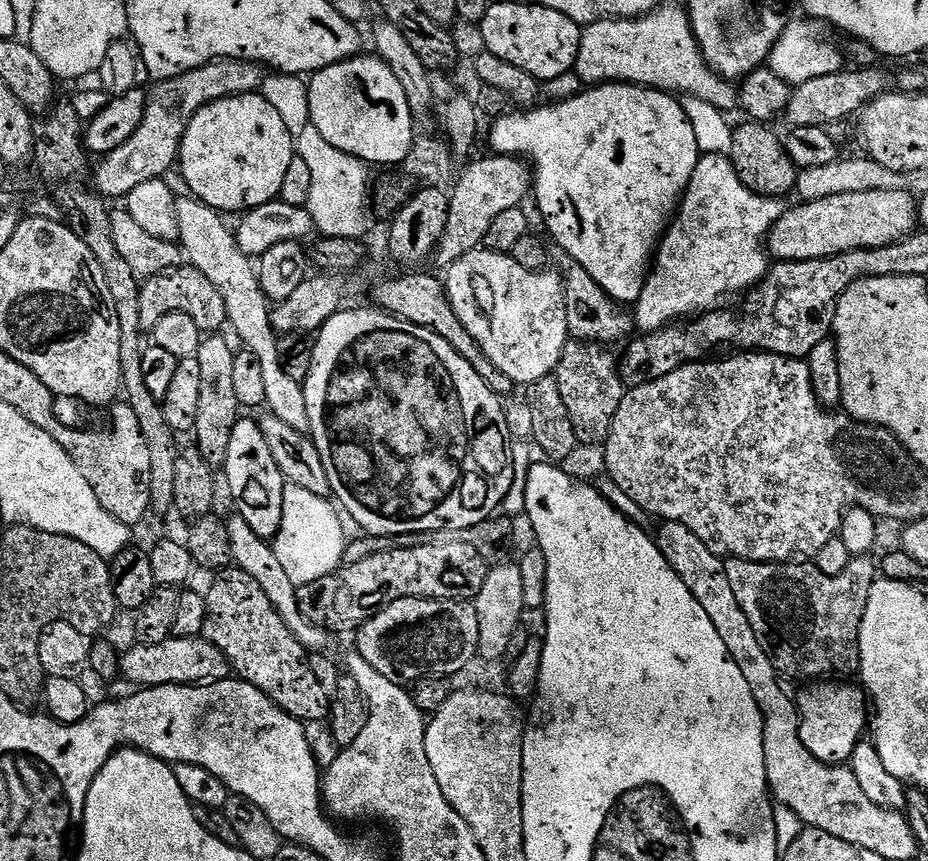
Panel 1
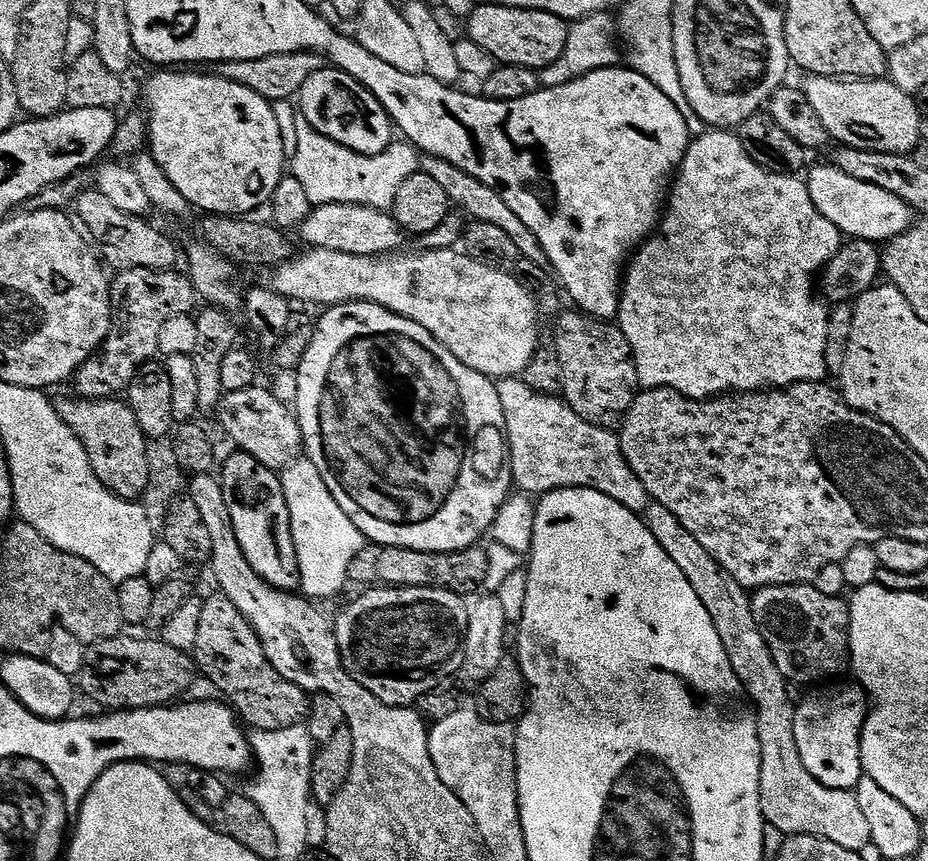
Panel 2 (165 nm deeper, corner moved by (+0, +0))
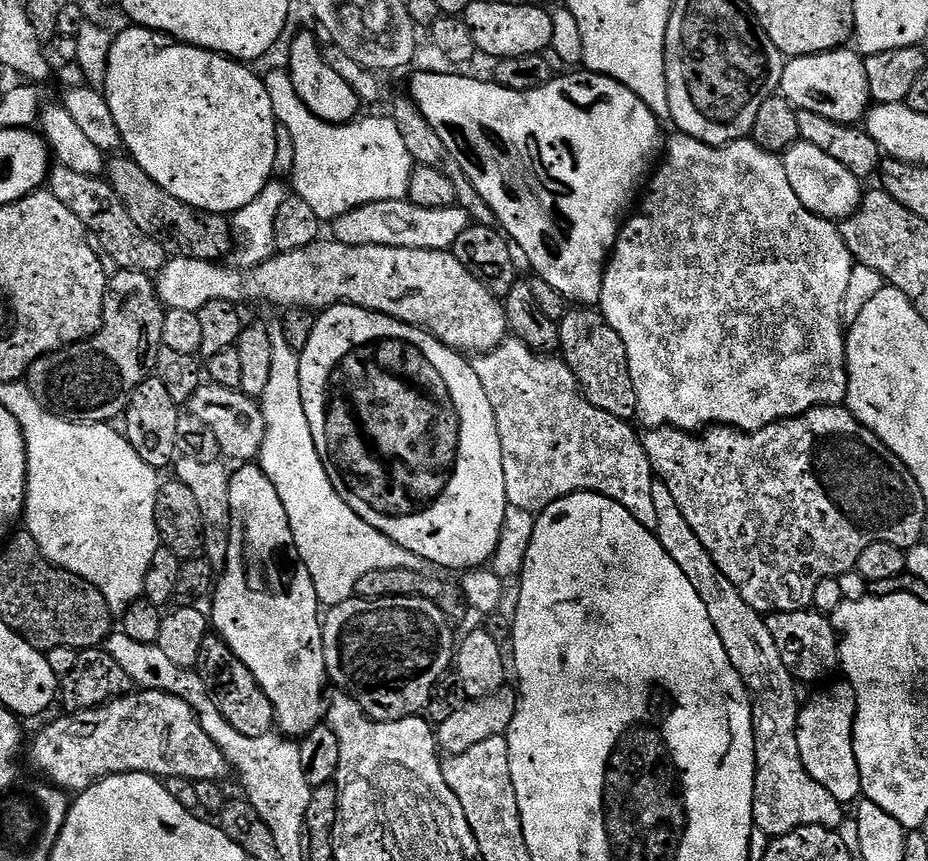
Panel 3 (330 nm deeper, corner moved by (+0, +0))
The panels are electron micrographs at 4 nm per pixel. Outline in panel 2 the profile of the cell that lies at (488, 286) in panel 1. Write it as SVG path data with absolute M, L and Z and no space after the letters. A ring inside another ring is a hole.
M308 248L279 265L271 273L270 286L279 296L290 302L301 300L304 304L331 306L367 300L399 316L418 322L434 338L442 342L466 366L478 370L478 374L489 378L520 378L526 366L534 358L540 336L540 324L536 304L522 290L511 271L493 268L474 258L464 255L463 251L443 248L433 252L417 251L417 256L398 256L388 254L383 258L359 256L358 254L338 254L338 250Z

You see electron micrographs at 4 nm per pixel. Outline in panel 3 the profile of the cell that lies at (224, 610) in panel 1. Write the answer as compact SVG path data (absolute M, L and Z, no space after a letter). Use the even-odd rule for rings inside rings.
M215 634L205 637L194 670L223 710L223 716L236 730L248 738L262 738L273 733L276 726L276 711L273 710L273 704L258 686L254 676L239 662L223 639Z

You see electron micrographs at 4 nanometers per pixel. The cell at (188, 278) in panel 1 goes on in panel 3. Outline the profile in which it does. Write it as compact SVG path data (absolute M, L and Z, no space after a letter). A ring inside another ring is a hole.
M116 271L104 290L104 321L99 330L89 340L34 361L26 373L28 389L55 416L76 424L103 424L123 417L132 391L156 371L165 311L149 273Z

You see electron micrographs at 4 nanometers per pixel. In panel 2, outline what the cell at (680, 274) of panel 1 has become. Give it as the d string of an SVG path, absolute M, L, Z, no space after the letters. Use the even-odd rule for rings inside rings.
M705 130L689 143L684 161L670 184L666 207L658 221L658 227L631 257L622 280L618 323L626 342L630 342L632 356L636 359L639 387L669 388L692 400L705 400L725 394L763 392L774 388L788 388L791 384L823 381L829 375L826 366L826 342L828 341L828 317L830 308L818 295L818 274L834 258L840 248L842 234L814 206L807 183L799 175L774 172L763 168L742 146L739 135L732 130Z

